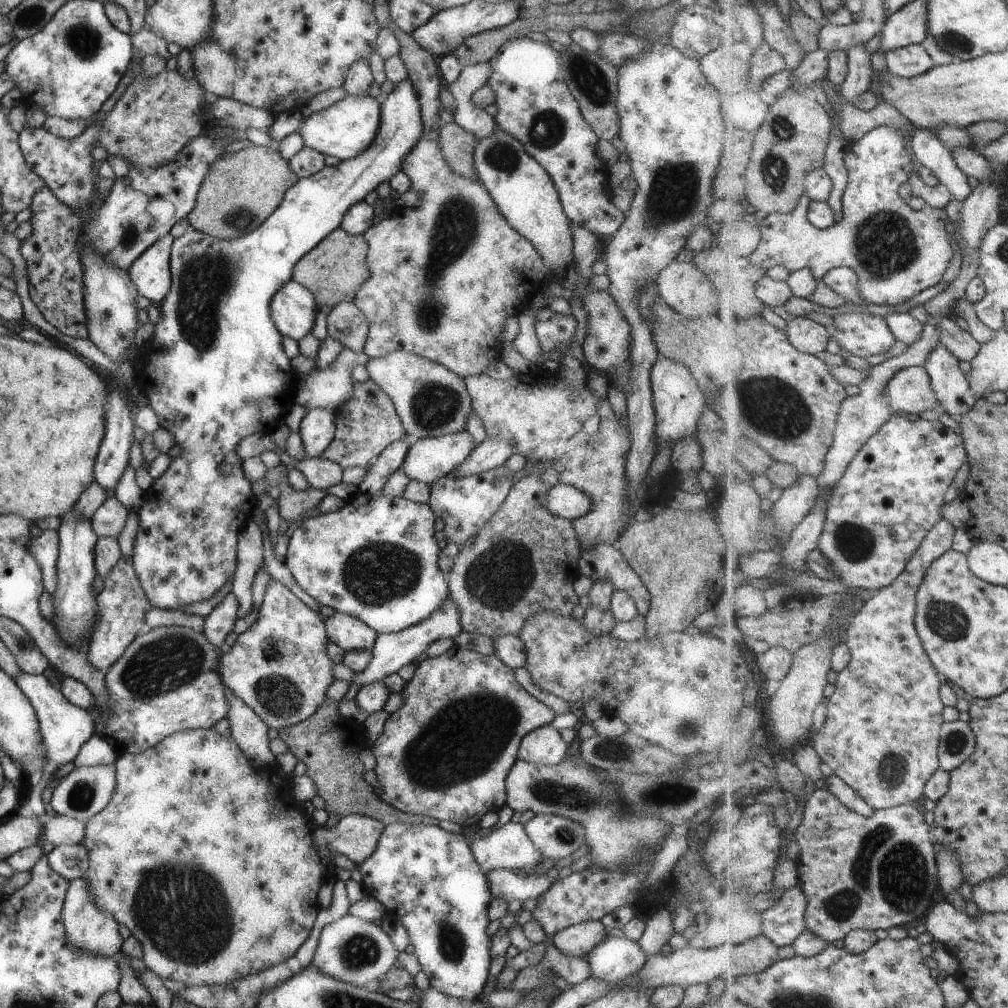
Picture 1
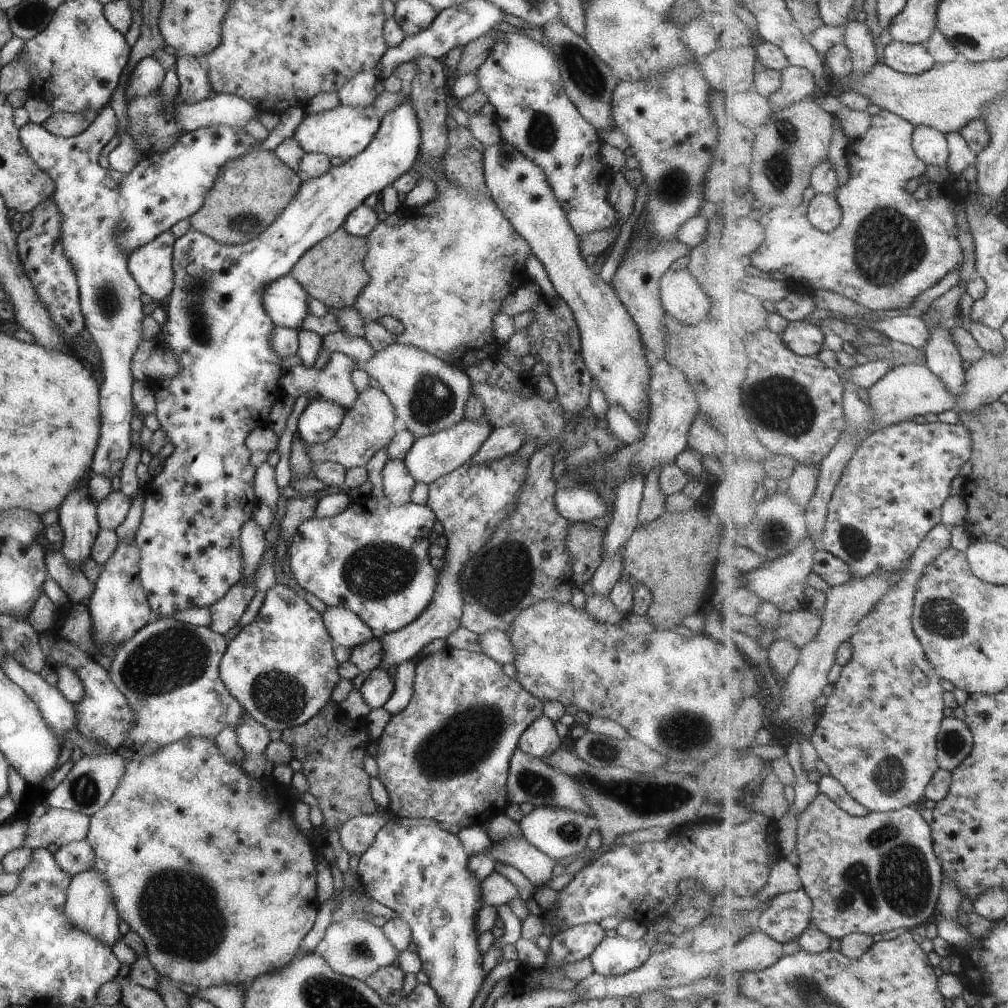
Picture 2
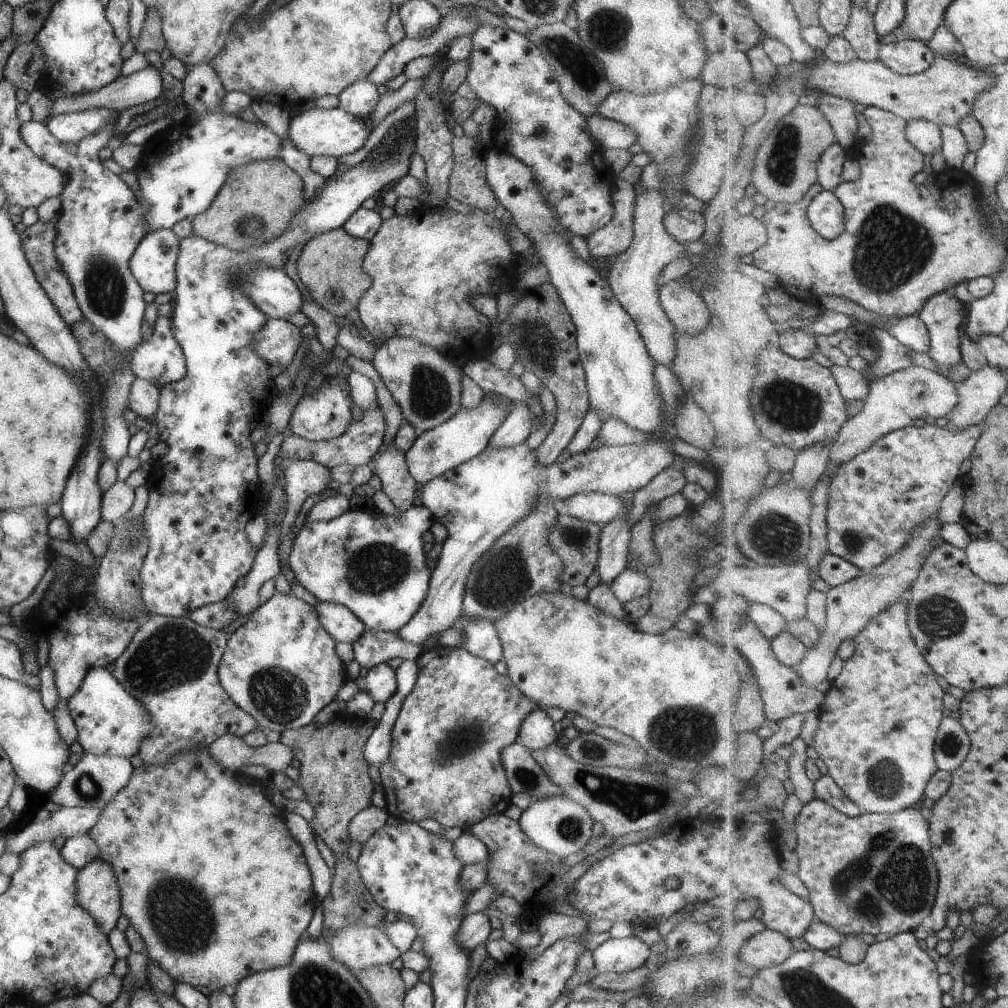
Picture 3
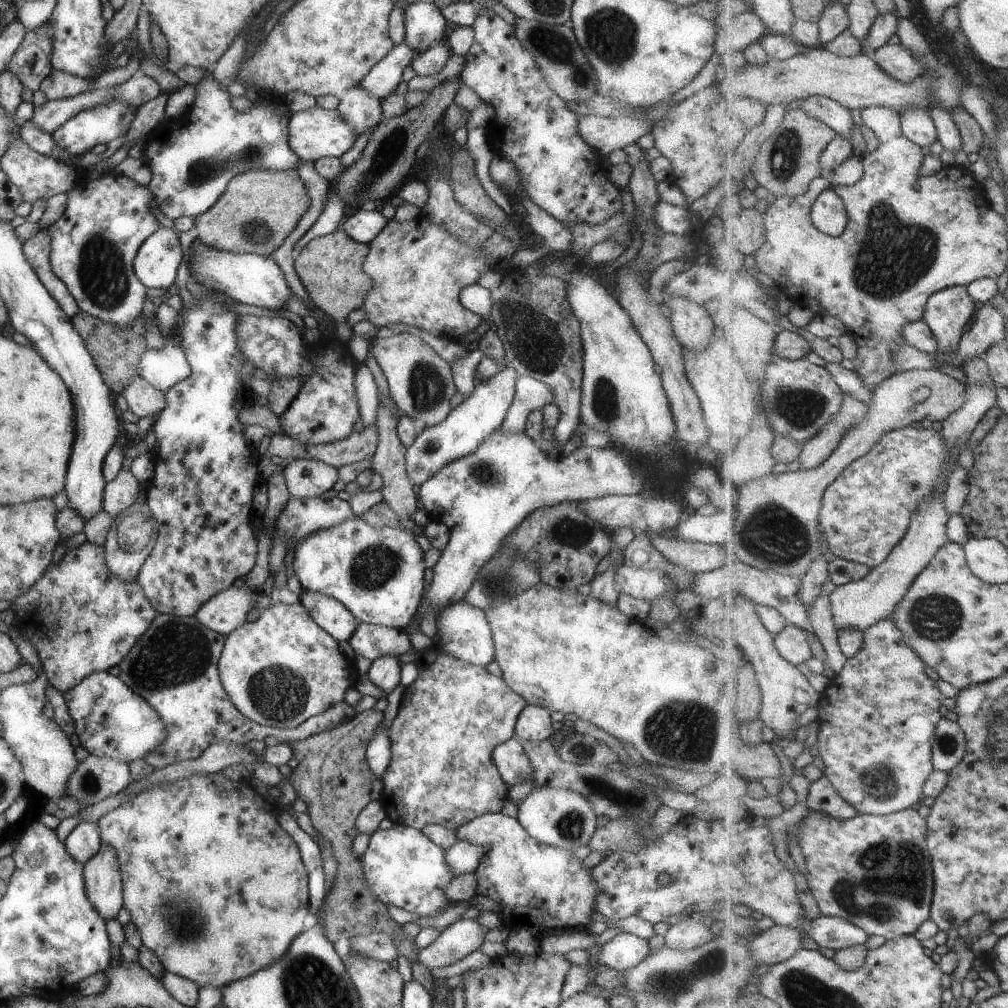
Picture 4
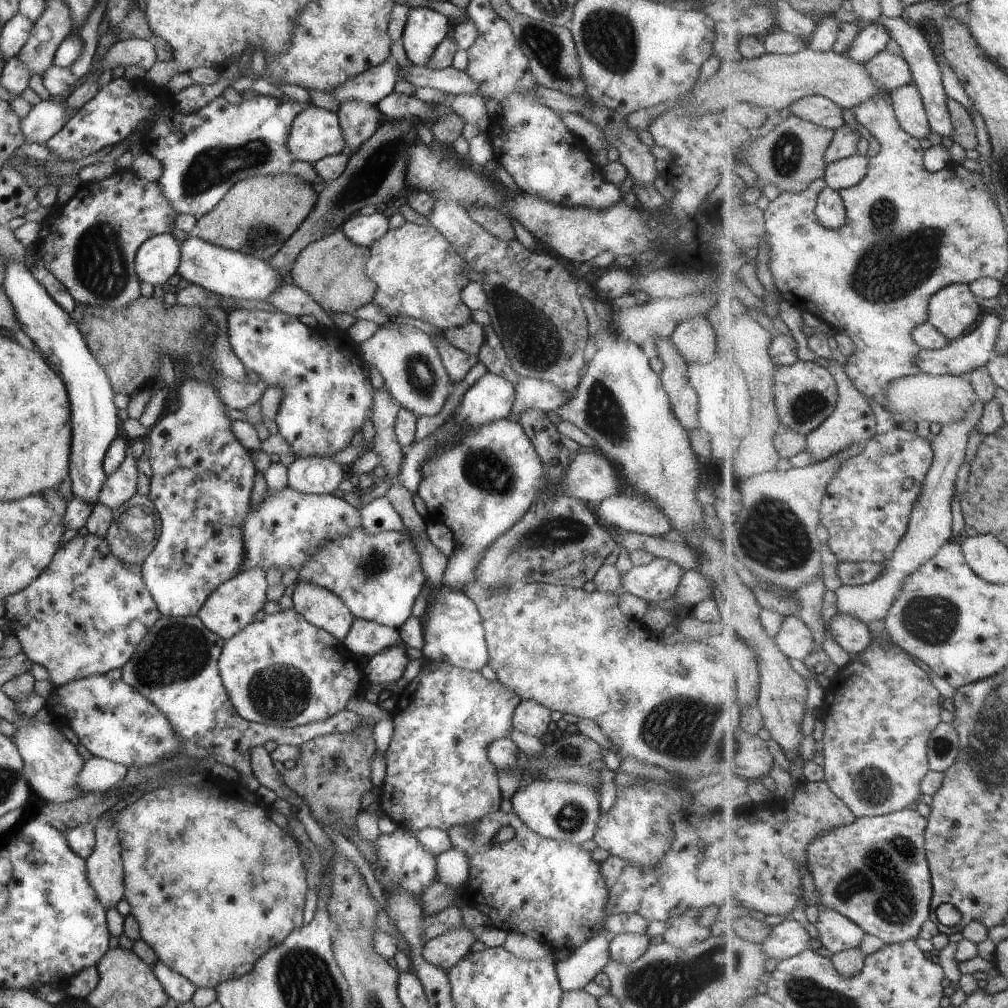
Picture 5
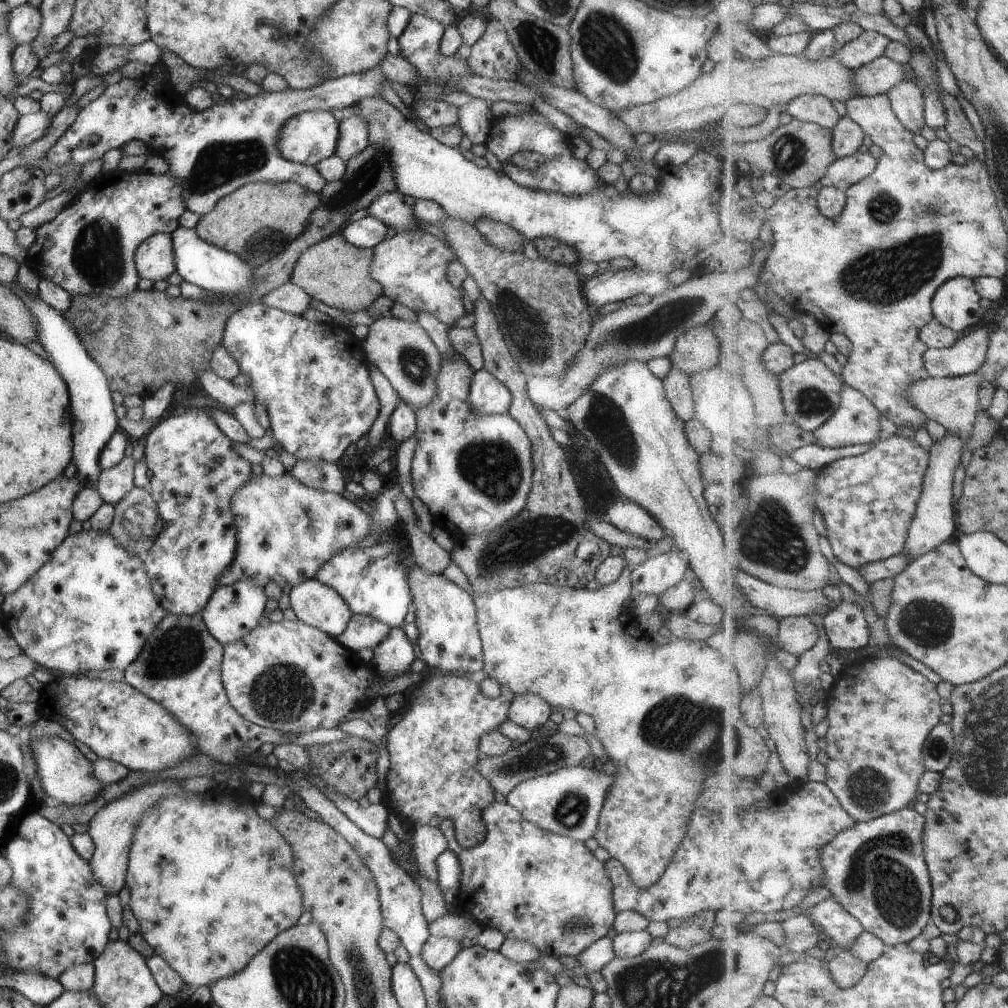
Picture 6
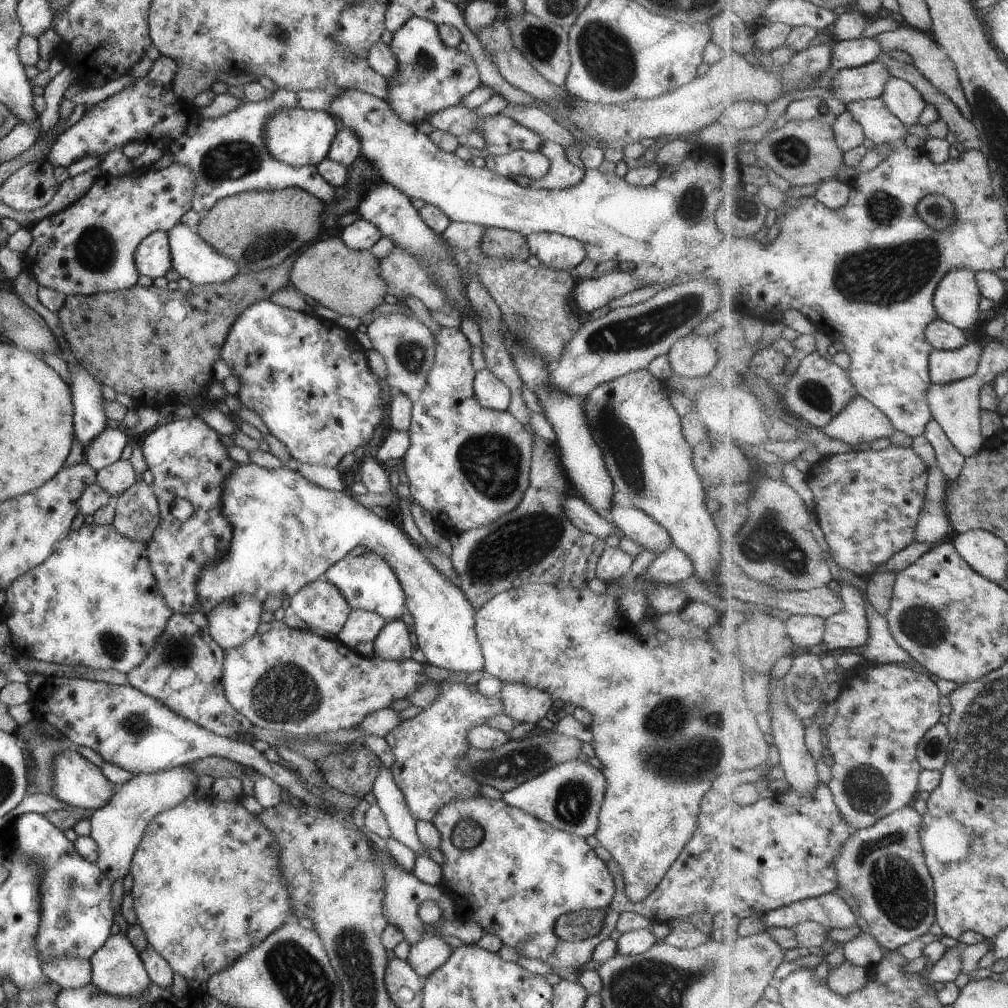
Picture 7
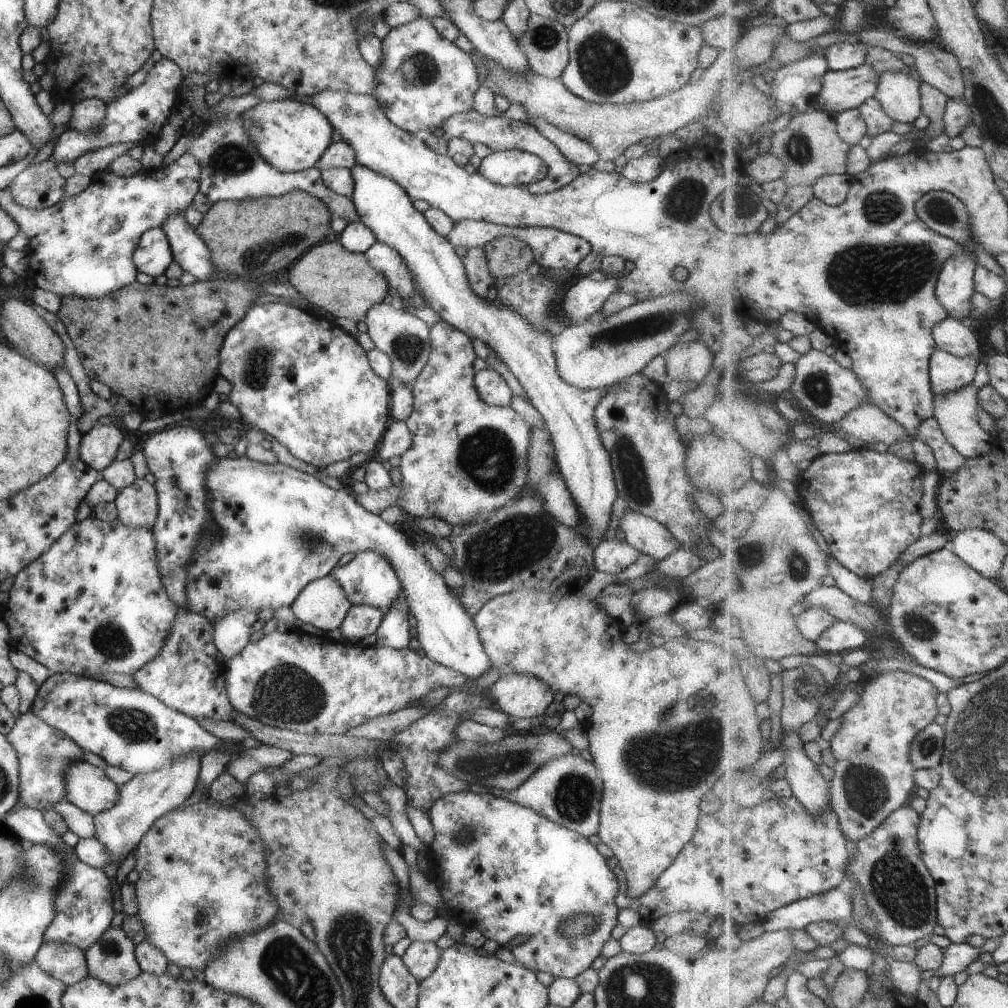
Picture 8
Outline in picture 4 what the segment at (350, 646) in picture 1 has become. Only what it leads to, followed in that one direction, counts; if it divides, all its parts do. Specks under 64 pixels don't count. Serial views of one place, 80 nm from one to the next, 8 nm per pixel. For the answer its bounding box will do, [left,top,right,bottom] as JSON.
[299,590,358,641]

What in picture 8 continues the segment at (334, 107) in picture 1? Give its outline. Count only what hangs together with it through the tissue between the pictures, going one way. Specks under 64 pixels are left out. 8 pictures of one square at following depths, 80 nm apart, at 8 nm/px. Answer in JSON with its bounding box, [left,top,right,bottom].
[240,99,336,173]

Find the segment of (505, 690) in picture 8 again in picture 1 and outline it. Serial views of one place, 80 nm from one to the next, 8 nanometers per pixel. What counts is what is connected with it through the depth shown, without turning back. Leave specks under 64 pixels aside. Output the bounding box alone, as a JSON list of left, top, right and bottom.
[516,724,567,766]

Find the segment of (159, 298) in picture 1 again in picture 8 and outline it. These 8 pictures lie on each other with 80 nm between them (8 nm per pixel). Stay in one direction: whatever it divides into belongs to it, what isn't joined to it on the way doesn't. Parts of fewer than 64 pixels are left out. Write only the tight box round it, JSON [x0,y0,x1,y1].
[132,227,174,279]

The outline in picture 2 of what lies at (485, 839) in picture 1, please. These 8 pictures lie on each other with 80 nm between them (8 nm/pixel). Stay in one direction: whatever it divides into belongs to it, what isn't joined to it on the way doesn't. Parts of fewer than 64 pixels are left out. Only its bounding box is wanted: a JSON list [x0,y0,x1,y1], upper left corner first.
[467,836,555,887]

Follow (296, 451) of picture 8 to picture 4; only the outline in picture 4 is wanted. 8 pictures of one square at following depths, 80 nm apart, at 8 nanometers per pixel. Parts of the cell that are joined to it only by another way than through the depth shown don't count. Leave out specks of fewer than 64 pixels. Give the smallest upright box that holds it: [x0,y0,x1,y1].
[237,316,359,445]

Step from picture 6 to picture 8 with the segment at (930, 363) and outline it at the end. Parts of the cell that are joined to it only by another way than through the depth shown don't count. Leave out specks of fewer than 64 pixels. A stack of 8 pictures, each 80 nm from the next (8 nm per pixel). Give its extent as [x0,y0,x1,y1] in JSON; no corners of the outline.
[930,350,979,395]

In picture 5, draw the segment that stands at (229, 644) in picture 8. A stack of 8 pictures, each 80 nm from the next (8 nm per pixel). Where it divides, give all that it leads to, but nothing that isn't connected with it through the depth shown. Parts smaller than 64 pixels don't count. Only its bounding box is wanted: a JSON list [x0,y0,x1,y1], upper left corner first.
[196,566,266,642]

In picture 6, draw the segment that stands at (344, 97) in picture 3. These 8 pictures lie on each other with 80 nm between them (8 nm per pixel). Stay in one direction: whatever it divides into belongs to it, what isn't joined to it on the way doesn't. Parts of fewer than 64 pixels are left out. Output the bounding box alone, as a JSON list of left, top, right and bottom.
[333,114,368,160]

